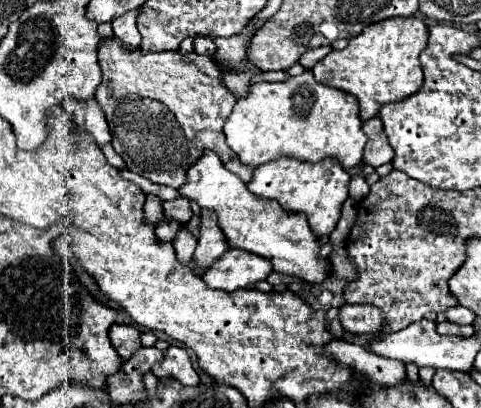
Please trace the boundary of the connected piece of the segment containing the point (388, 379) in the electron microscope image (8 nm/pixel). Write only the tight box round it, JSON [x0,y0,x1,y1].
[325,340,405,386]

